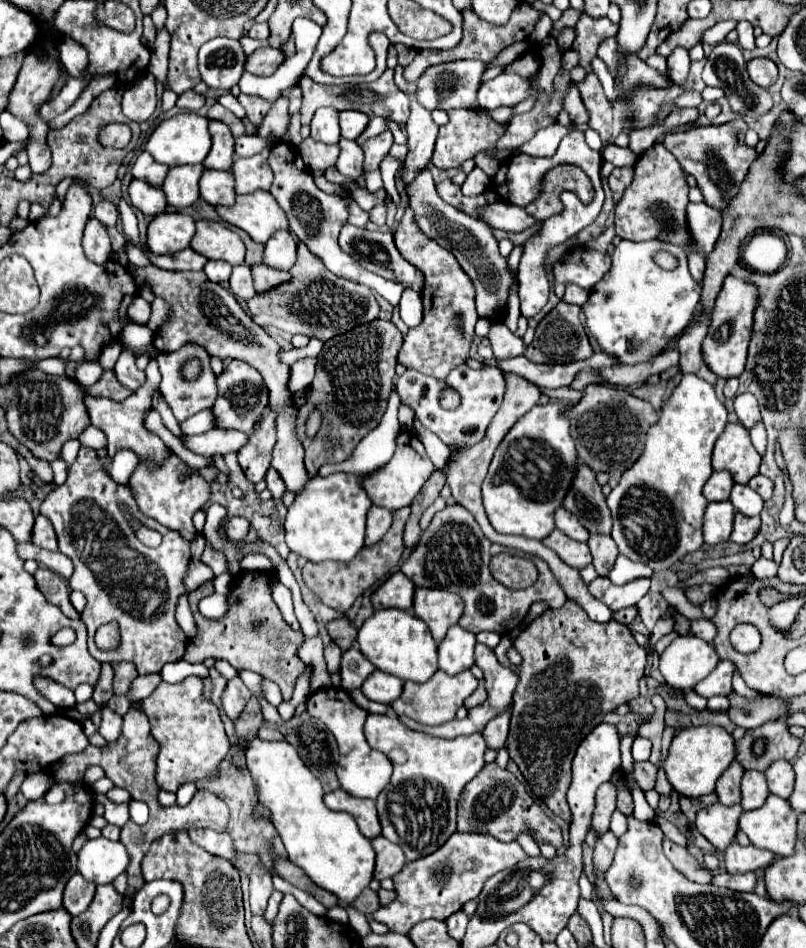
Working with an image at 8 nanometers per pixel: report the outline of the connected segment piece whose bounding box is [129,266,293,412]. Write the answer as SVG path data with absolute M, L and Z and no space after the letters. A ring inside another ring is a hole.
M129 266L129 272L133 274L137 286L143 286L143 280L151 282L151 288L155 296L165 298L171 304L173 316L169 322L155 334L153 346L160 353L170 353L179 350L187 340L191 340L191 330L187 324L193 324L193 342L205 346L205 350L211 356L221 358L223 362L229 360L245 360L251 366L257 366L261 370L265 384L269 386L271 404L275 412L281 412L283 408L291 406L293 400L287 394L287 380L289 380L289 368L279 362L279 344L261 328L257 326L239 306L239 302L233 298L229 290L225 290L221 284L215 284L207 280L203 272L167 272L157 266L147 268L135 268Z

